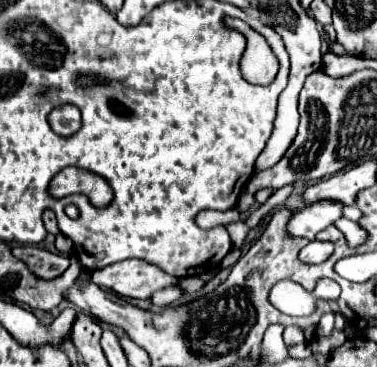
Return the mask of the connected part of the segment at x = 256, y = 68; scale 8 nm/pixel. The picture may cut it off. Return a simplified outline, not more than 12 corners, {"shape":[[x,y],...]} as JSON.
{"shape":[[225,16],[227,28],[247,38],[243,78],[271,84],[279,62],[269,44],[243,20]]}

